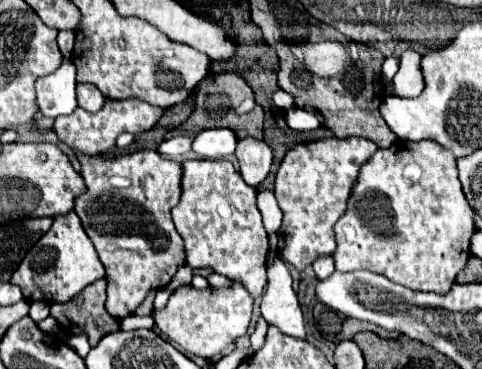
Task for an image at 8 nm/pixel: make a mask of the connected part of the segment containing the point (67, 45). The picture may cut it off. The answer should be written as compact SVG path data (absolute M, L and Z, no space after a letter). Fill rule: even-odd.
M60 31L58 33L58 45L64 58L70 58L74 45L74 31Z

